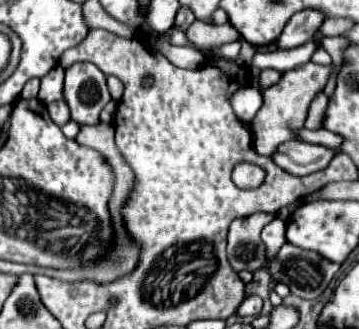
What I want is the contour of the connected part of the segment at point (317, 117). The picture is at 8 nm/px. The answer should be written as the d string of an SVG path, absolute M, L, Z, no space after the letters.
M317 93L317 97L309 105L309 113L307 113L307 121L305 121L307 129L321 129L321 123L325 117L325 107L327 107L327 95Z

